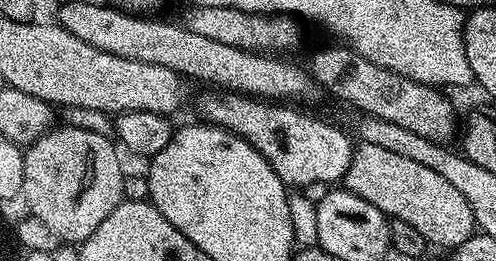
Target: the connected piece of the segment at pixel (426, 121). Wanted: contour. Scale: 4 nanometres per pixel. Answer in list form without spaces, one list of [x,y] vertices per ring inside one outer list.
[[[335,44],[331,49],[319,50],[307,63],[309,74],[328,96],[330,93],[338,97],[343,104],[358,109],[358,114],[407,127],[407,131],[415,131],[415,135],[423,135],[423,139],[442,143],[449,143],[452,137],[454,140],[459,129],[459,113],[457,117],[456,107],[441,94],[444,92],[440,88],[407,79],[387,67],[371,63],[352,47]]]

